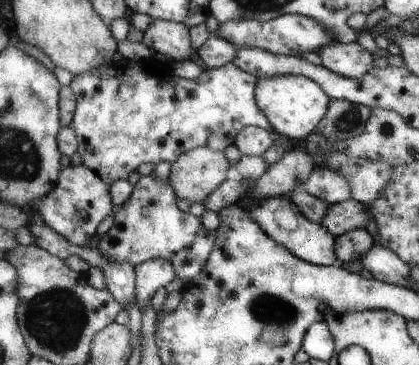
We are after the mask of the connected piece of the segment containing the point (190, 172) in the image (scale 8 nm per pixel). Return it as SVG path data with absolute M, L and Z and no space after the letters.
M196 147L171 164L169 183L180 199L202 203L225 182L231 163L221 151Z

